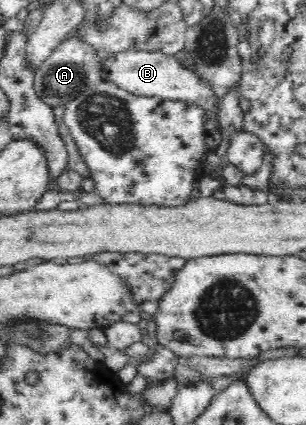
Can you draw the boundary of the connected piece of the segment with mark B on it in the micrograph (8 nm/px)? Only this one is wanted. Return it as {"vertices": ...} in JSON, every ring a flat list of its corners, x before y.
{"vertices":[[142,51,109,54,102,61,102,80,114,80,118,86,126,88,136,95,182,101,190,103,190,106,198,106,206,114,203,126,203,143,205,143,206,150,222,152,226,144,226,135,218,115,216,115,218,94,214,93,211,85,205,79,202,79,194,70,184,66,176,56]]}

